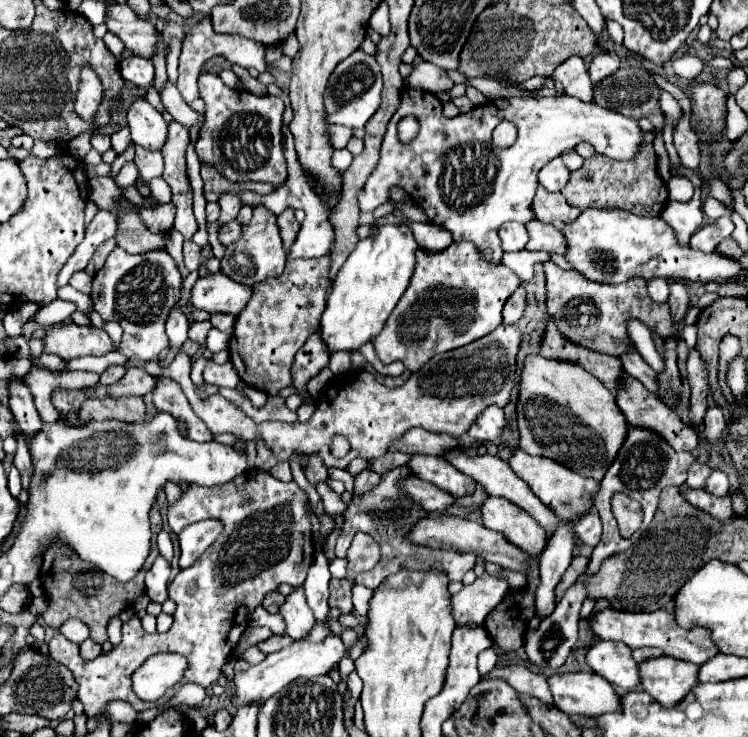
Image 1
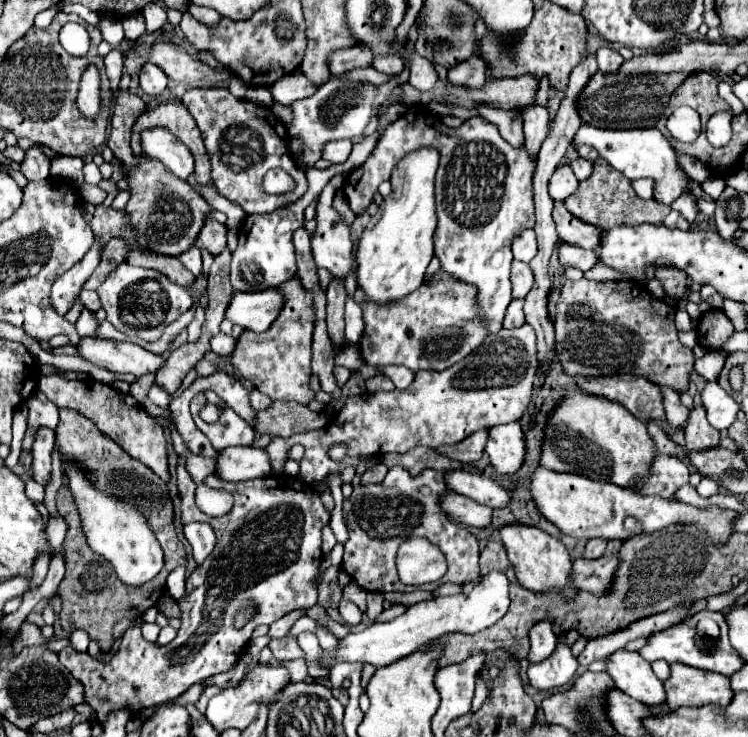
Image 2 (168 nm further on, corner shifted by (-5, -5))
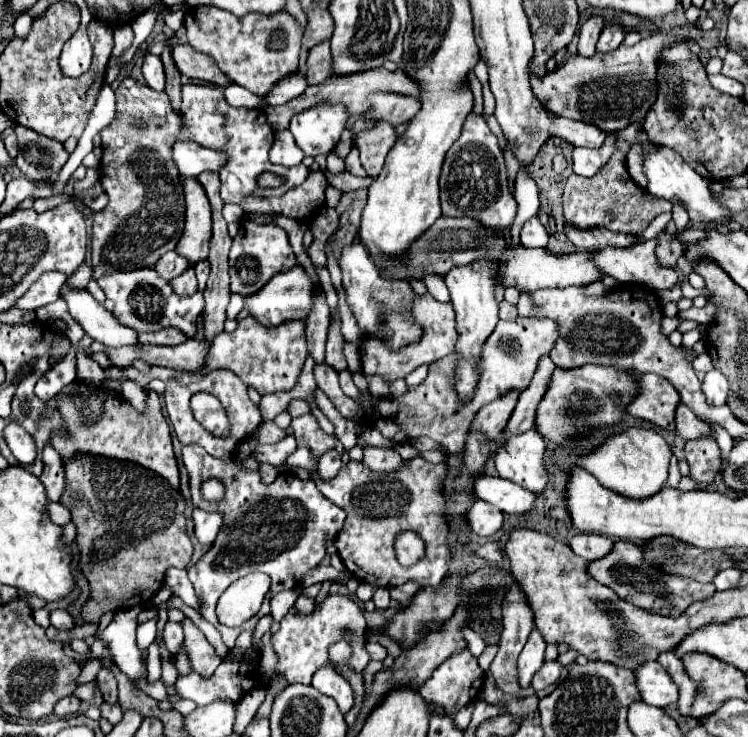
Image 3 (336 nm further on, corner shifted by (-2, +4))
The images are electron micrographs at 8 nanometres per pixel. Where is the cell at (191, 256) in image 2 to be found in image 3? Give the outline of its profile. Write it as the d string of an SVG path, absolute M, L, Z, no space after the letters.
M167 252L157 264L155 264L155 270L157 274L165 280L165 282L171 282L173 278L177 278L181 272L187 270L189 264L185 264L185 260L181 260L181 256L177 256L177 252Z

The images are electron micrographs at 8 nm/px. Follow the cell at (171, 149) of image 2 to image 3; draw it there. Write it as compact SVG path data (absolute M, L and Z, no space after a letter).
M175 144L173 146L173 158L179 168L181 176L199 176L201 172L219 172L227 164L227 154L207 148L197 148L197 144Z

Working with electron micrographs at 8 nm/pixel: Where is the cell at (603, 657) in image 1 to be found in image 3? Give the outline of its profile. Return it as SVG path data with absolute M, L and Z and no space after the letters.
M659 662L641 664L641 668L635 670L635 678L641 690L641 700L645 700L645 704L665 708L677 702L679 688Z

